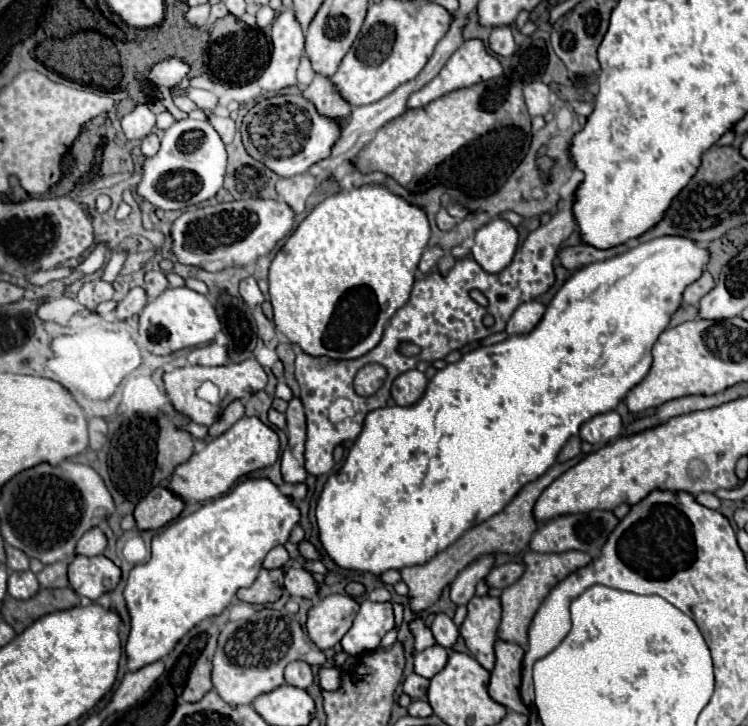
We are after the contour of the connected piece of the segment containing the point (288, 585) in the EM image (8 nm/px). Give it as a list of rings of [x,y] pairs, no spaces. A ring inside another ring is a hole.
[[[288,568],[284,574],[284,588],[292,598],[314,598],[318,592],[314,578],[304,568]]]

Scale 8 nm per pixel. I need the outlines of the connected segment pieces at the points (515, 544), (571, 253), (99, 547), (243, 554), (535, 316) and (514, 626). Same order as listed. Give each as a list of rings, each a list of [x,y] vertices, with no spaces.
[[[576,456],[574,460],[568,460],[564,464],[554,464],[544,476],[540,476],[538,480],[526,484],[518,494],[516,498],[496,516],[488,518],[486,522],[470,528],[460,540],[456,540],[450,548],[446,548],[444,552],[440,552],[438,556],[434,556],[428,564],[422,564],[422,566],[416,566],[416,568],[404,568],[402,570],[402,580],[406,582],[408,586],[408,606],[414,614],[420,614],[424,612],[426,608],[430,608],[442,594],[442,590],[454,582],[454,578],[468,566],[472,564],[474,560],[478,560],[480,556],[486,556],[486,554],[500,554],[500,552],[506,552],[506,554],[518,554],[522,550],[526,550],[526,544],[530,542],[530,536],[532,532],[538,528],[534,516],[532,516],[532,508],[534,508],[534,502],[538,500],[538,496],[542,494],[542,490],[546,486],[550,486],[550,482],[554,482],[560,474],[564,474],[568,468],[572,468],[572,464],[576,464],[582,456]]]
[[[578,244],[578,246],[570,246],[570,248],[564,248],[560,252],[560,262],[564,268],[568,270],[576,270],[580,266],[586,266],[586,264],[592,264],[592,262],[600,262],[600,260],[606,260],[606,258],[612,258],[616,254],[622,254],[630,248],[630,244],[620,244],[620,246],[612,246],[612,248],[606,248],[606,250],[598,250],[594,246],[588,246],[588,244]]]
[[[92,528],[92,532],[86,532],[78,544],[76,544],[76,554],[82,556],[98,556],[106,548],[106,536],[100,528]]]
[[[244,480],[228,494],[204,504],[198,512],[192,512],[178,522],[172,522],[166,530],[152,538],[152,556],[144,564],[136,564],[130,570],[124,600],[130,616],[130,634],[126,640],[128,670],[136,672],[148,664],[162,660],[178,640],[200,620],[210,618],[226,610],[240,588],[254,582],[262,570],[264,556],[280,544],[288,542],[290,530],[298,524],[300,512],[288,496],[284,496],[270,480]]]
[[[532,300],[532,302],[524,302],[520,304],[512,318],[506,322],[506,332],[512,336],[512,334],[524,334],[524,332],[530,332],[544,316],[544,310],[546,306]]]
[[[526,552],[522,558],[526,570],[518,582],[502,590],[500,602],[502,602],[502,624],[498,628],[498,638],[500,640],[518,640],[514,644],[526,648],[528,646],[528,626],[542,604],[542,600],[548,596],[552,586],[556,586],[560,580],[564,580],[568,574],[574,570],[586,566],[592,562],[590,554],[586,552],[562,552],[562,554],[540,554],[540,552]]]

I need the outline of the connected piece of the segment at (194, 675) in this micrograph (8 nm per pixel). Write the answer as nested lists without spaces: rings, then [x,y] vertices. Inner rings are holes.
[[[214,634],[210,638],[210,644],[202,650],[202,654],[198,656],[198,660],[192,666],[188,684],[182,694],[182,700],[186,700],[186,702],[196,702],[196,700],[200,700],[200,696],[204,696],[208,690],[212,690],[210,670],[212,670],[212,654],[214,654],[214,646],[216,646],[216,636],[218,634]]]

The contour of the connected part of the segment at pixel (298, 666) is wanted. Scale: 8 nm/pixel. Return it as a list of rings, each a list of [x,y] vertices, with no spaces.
[[[302,660],[290,662],[286,666],[286,670],[284,670],[284,678],[286,678],[288,684],[292,684],[296,688],[308,688],[312,684],[312,680],[314,680],[310,666],[306,662],[302,662]]]

